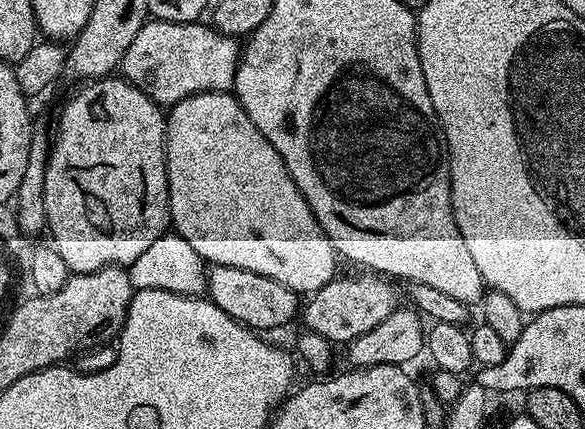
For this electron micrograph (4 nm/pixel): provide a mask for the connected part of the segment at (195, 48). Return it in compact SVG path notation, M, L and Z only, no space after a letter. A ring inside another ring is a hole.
M149 19L142 26L142 30L138 30L134 42L130 42L127 47L118 72L123 79L144 91L155 104L171 106L199 92L229 91L236 82L236 67L240 64L241 51L241 45L233 37L216 31L211 23L179 24Z

